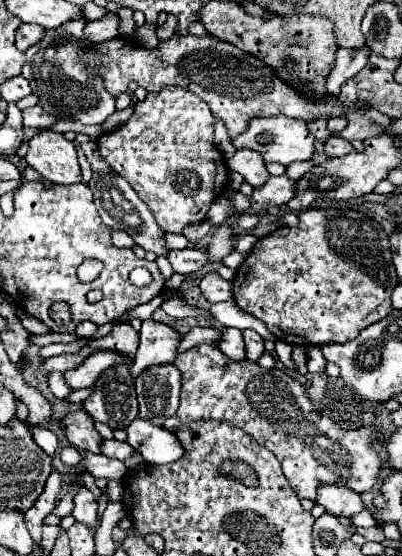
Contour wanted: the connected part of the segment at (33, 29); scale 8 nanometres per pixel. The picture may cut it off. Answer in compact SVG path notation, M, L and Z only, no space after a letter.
M22 25L22 29L18 29L18 37L16 37L16 45L22 53L26 53L30 47L38 45L44 37L46 29L42 29L40 25Z

